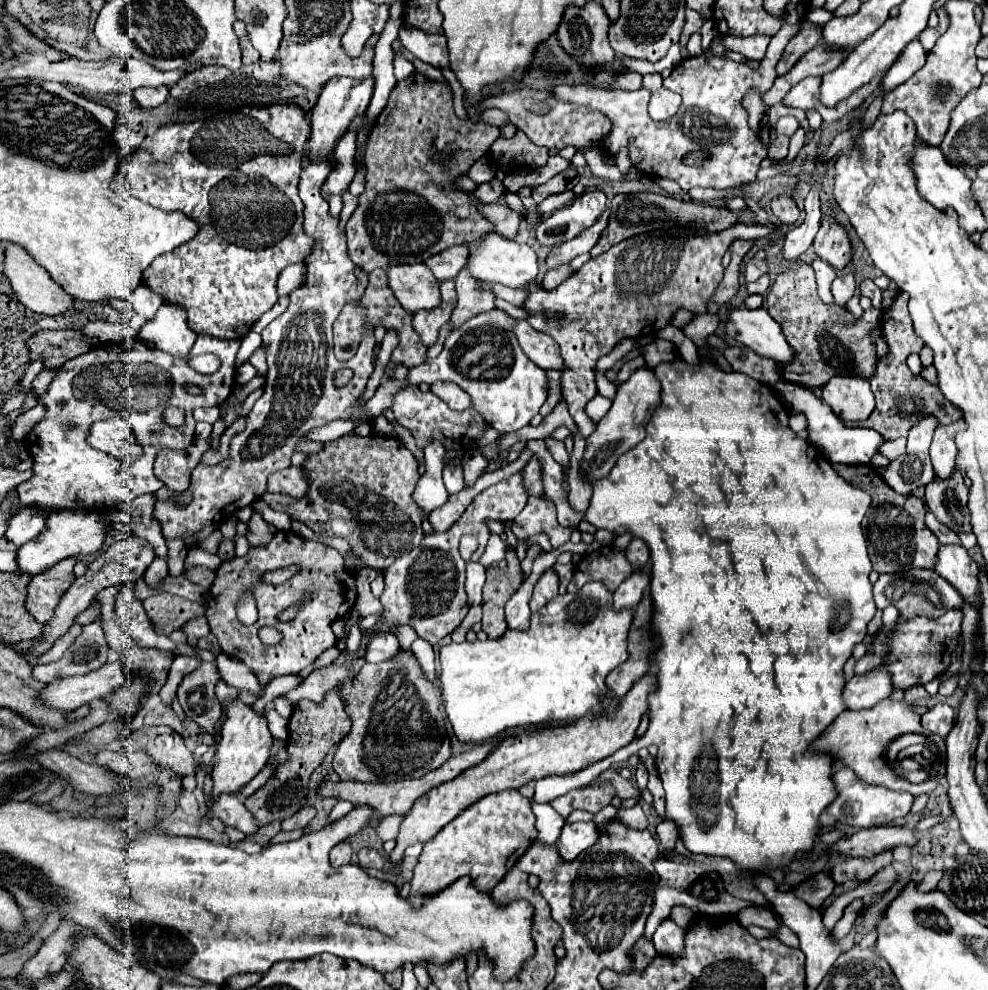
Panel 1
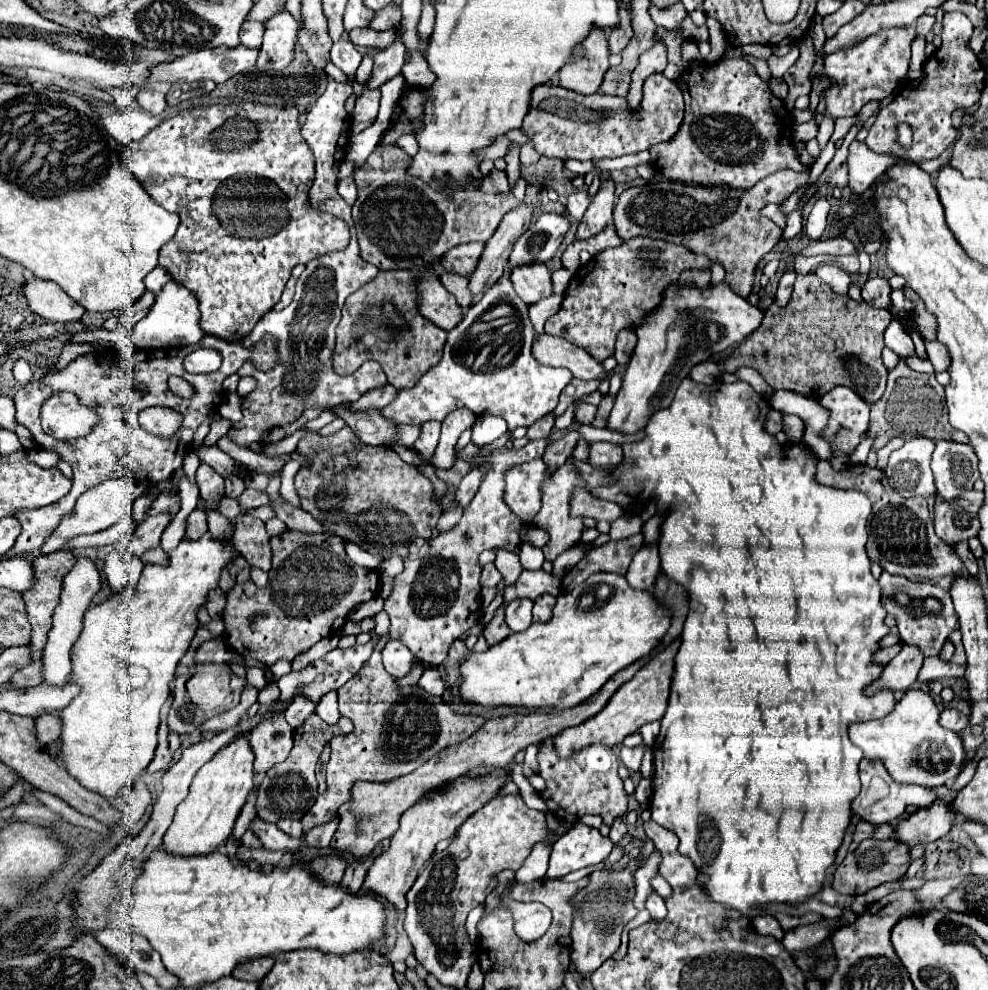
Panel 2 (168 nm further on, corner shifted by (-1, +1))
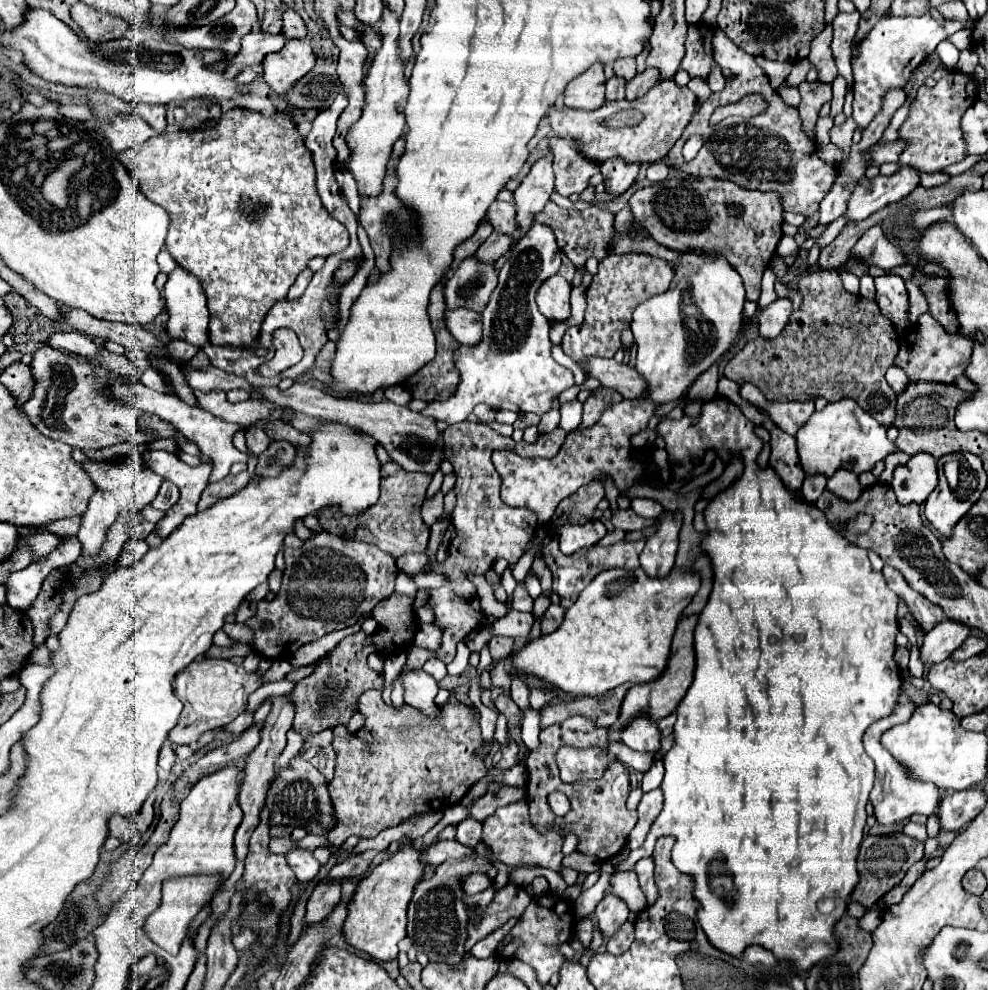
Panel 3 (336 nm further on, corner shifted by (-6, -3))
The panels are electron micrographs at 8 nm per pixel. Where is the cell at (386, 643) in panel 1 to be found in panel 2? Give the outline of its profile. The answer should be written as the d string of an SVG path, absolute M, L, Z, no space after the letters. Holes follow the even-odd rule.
M389 641L385 647L383 647L383 651L381 651L381 655L383 655L383 665L385 665L385 669L391 673L391 675L395 675L395 677L403 677L403 675L407 675L407 671L411 669L411 663L413 663L413 653L401 643L401 641Z

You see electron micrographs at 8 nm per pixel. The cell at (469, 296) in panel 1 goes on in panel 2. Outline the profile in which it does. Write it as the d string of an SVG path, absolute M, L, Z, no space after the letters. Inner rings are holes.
M527 187L527 193L525 193L523 203L521 203L519 207L515 207L513 211L509 211L509 215L505 215L505 219L499 223L499 227L497 227L497 231L493 233L493 237L485 243L483 255L481 255L475 271L469 275L469 291L471 291L473 297L483 295L489 287L493 287L493 285L501 279L501 275L505 273L505 267L507 267L507 263L509 263L509 255L511 255L511 251L513 251L515 241L529 229L531 213L533 213L533 209L535 209L537 203L539 203L539 191L537 191L537 187Z

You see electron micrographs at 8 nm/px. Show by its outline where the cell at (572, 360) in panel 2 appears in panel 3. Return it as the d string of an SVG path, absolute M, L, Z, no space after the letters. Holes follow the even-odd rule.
M586 359L586 371L596 377L602 387L616 389L626 399L640 399L646 395L644 377L626 363L616 363L614 359Z

